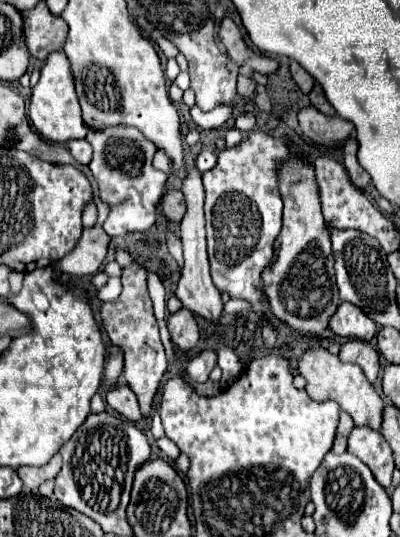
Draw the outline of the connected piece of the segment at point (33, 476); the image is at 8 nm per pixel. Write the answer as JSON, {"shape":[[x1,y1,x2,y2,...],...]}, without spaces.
{"shape":[[56,453,56,457,52,457,52,461,48,465,42,465,42,467,20,467,16,471,20,473,20,479,22,479,24,487,36,489,44,481,54,479,58,475,60,467,62,467,62,457]]}

